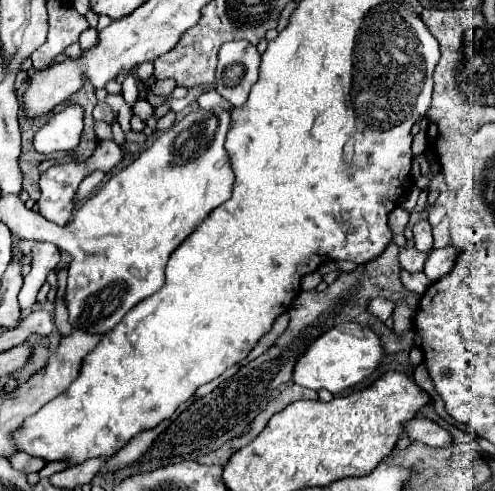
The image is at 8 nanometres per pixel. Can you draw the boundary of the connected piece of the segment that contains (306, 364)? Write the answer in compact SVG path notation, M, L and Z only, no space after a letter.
M344 323L344 325L332 327L312 343L310 351L306 351L302 359L298 359L292 379L302 387L308 387L314 391L328 389L330 393L336 395L368 379L382 365L384 359L386 359L384 345L370 325Z

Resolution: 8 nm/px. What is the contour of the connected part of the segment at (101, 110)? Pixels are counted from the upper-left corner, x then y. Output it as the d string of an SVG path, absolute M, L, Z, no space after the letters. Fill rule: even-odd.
M98 102L92 114L95 120L106 121L107 123L111 123L115 120L111 108L105 102Z

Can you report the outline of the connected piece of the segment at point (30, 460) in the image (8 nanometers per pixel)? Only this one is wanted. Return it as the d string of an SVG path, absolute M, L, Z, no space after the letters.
M18 451L18 453L14 453L14 455L12 455L12 457L8 457L8 459L14 463L14 467L16 467L16 469L26 471L26 473L40 471L40 469L44 467L42 463L46 463L44 459L34 457L34 455L28 455L28 453L24 453L24 451Z

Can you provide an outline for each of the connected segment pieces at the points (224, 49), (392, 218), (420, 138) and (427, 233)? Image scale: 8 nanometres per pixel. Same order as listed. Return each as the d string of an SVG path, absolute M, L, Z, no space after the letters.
M228 41L220 47L216 67L216 91L232 105L246 103L252 85L258 81L260 53L248 41Z
M396 207L390 215L388 215L388 225L392 229L392 233L404 233L406 225L408 225L408 211L404 211L402 207Z
M420 130L413 138L412 142L412 152L413 155L419 155L424 153L428 148L428 137L427 132L424 130Z
M422 219L414 225L414 241L416 249L422 253L428 253L432 249L432 225L428 223L428 219Z

